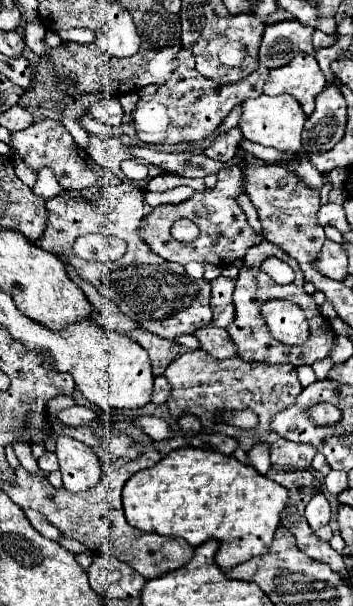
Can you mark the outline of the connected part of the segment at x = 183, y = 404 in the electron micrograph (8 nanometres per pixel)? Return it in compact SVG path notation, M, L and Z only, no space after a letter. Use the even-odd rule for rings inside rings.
M193 349L183 353L179 359L175 359L167 369L165 377L171 385L171 395L167 399L169 413L173 417L181 415L197 415L203 423L203 427L213 427L215 431L229 435L239 441L239 447L247 451L251 445L265 441L271 445L271 463L279 467L289 469L309 469L311 461L315 457L315 447L311 443L295 443L279 437L275 431L271 431L271 419L275 413L295 405L297 395L301 393L301 383L297 381L295 367L291 365L267 365L267 363L247 363L239 357L217 361L203 349ZM235 411L253 411L259 419L257 427L253 429L241 429L235 425L227 425L225 421L219 421L217 413L235 413Z

